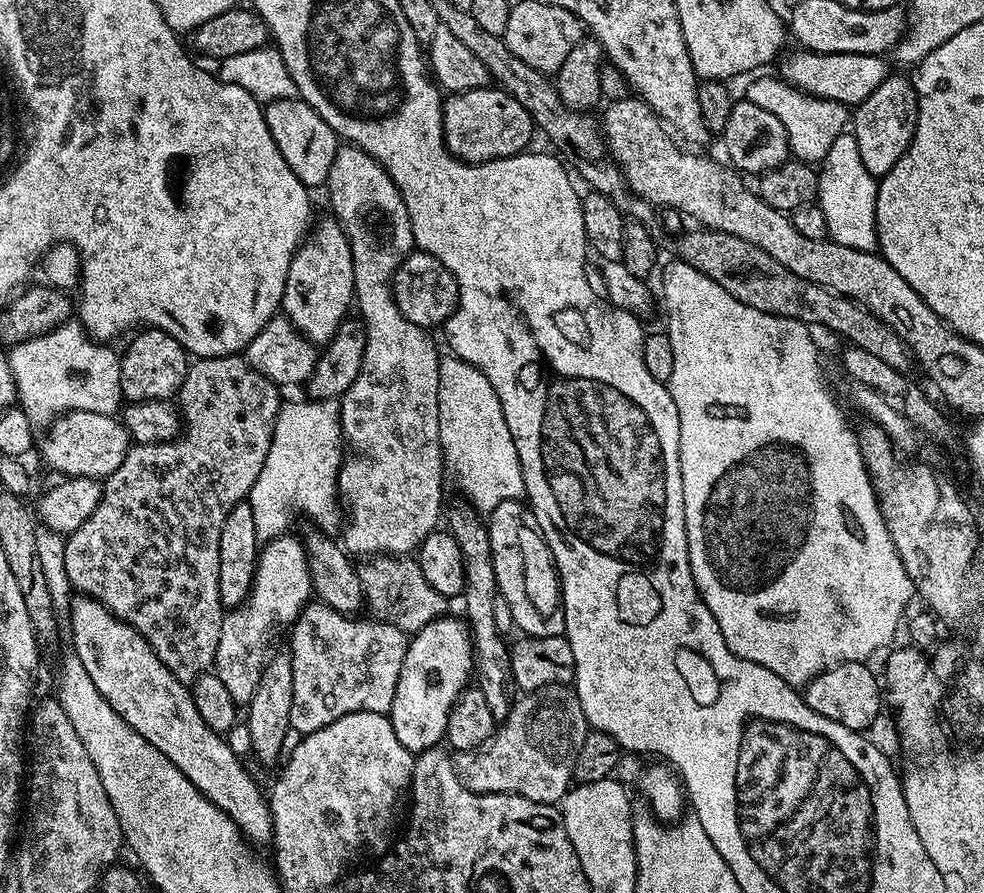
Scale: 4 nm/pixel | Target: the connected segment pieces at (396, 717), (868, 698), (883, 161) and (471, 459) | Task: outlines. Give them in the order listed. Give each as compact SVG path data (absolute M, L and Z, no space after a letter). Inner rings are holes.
M444 614L419 628L409 639L390 713L394 734L398 734L398 742L408 752L419 754L445 739L448 715L469 687L468 675L471 677L473 672L473 638L463 619L455 620L452 614Z
M847 660L845 664L834 664L824 672L809 680L803 689L804 701L818 714L849 728L854 734L863 733L880 716L882 704L882 684L867 663Z
M896 74L889 75L861 104L854 108L854 133L858 151L866 170L875 178L883 178L900 161L916 133L916 120L920 116L916 90L911 79L903 80Z
M448 354L440 361L438 382L438 422L440 423L440 448L444 452L444 467L456 479L456 484L469 496L470 504L480 514L489 514L504 499L519 500L525 495L522 466L514 437L502 410L502 402L490 386L486 374L455 354Z

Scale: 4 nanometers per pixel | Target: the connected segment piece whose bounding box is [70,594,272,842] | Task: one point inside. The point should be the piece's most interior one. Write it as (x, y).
(142, 690)

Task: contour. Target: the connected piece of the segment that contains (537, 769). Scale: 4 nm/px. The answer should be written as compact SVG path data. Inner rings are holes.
M551 684L535 688L513 703L507 721L495 729L486 746L455 753L456 775L472 792L507 792L534 802L559 805L573 783L576 752L589 731L590 725L582 710L582 702L576 697L575 687ZM532 728L548 728L548 748L544 745L543 734Z

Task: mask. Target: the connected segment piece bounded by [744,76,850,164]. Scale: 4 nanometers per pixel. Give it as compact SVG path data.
M762 76L752 81L744 92L745 99L770 110L783 123L788 134L791 155L801 163L821 163L828 154L832 143L845 133L850 122L850 110L837 100L822 98L802 91L781 77Z

